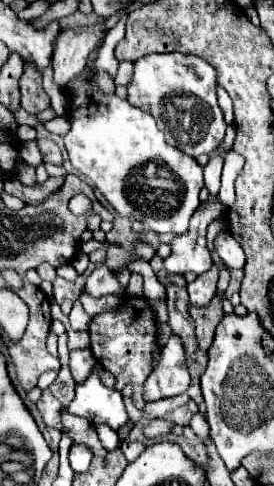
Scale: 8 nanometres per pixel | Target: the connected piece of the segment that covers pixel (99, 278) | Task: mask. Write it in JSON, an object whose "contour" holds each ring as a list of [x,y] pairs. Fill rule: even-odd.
{"contour":[[[99,265],[87,279],[87,285],[85,285],[85,293],[89,293],[91,297],[99,299],[107,293],[113,293],[113,295],[123,295],[125,289],[115,281],[113,273],[109,271],[107,265]]]}

